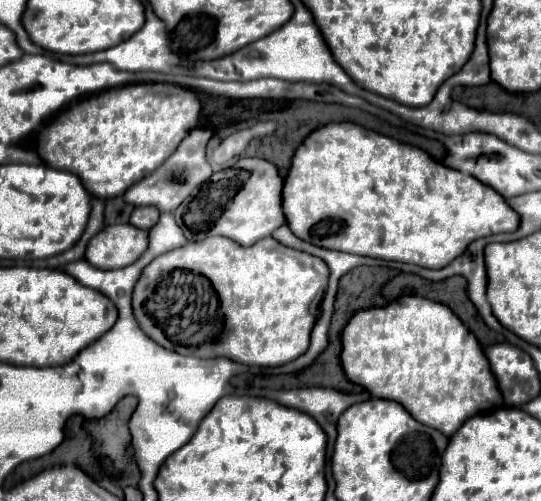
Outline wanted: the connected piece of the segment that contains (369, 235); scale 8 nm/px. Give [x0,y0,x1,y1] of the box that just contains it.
[283,122,519,268]

